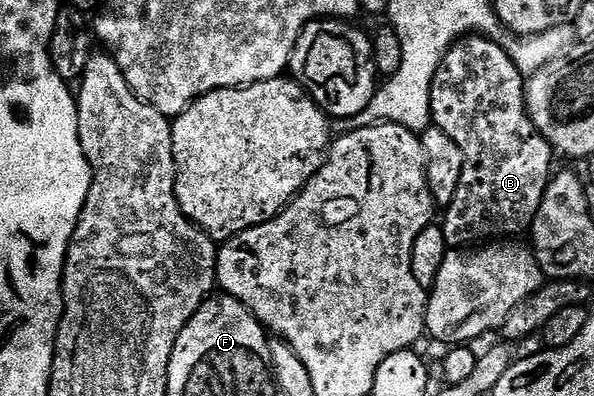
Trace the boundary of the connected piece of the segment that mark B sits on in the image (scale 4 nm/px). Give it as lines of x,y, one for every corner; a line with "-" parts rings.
479,34
466,36
457,40
452,49
444,55
444,60
438,66
438,70
432,79
430,102
432,103
432,119
435,127
446,130
446,134
450,134
450,138
454,138
454,142
458,142
458,146
462,146
462,154
464,155
462,182
458,182
458,194
454,194
454,202
443,213
444,220
442,219
444,237
449,249
459,250
479,245
481,242
492,242
495,241
492,240
495,236
520,236
523,232
525,235
531,229
534,218
538,214
538,206
542,206
546,186
553,175
552,159
554,159
554,153
552,147
546,142
546,138
542,138
542,134
536,129
534,122
528,116
528,93
524,73
518,70
518,66
510,58
510,54
499,42

